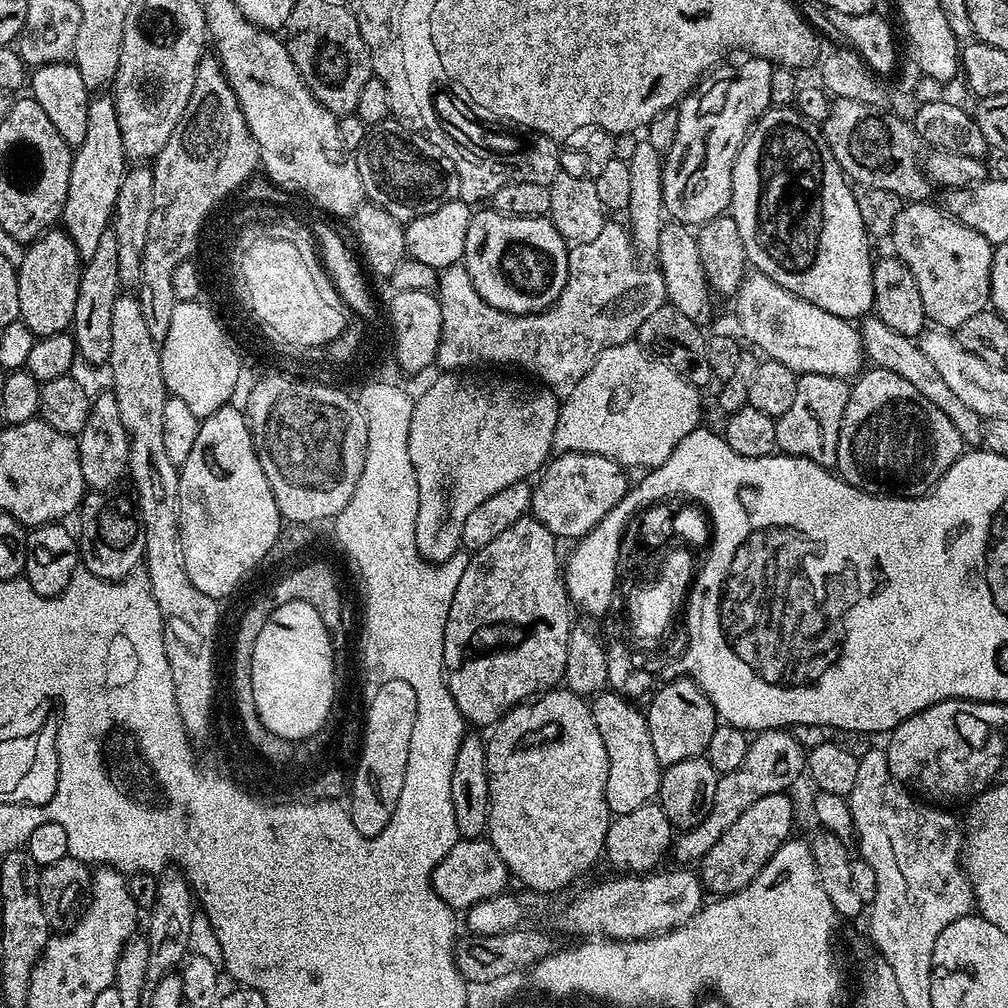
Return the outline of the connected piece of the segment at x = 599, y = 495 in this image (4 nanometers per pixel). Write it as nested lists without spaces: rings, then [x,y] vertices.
[[[562,452],[553,455],[532,489],[531,515],[552,531],[553,536],[583,538],[627,494],[629,473],[610,458],[589,452]]]

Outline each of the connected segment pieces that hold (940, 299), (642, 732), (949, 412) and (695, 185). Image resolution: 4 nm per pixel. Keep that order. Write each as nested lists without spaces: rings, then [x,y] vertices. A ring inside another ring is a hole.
[[[908,202],[901,207],[898,218],[892,227],[890,243],[893,244],[895,255],[904,261],[904,265],[914,274],[918,282],[918,294],[922,294],[922,306],[925,317],[932,320],[933,325],[944,330],[954,330],[966,322],[966,318],[985,311],[989,303],[988,269],[992,266],[994,245],[978,230],[970,230],[962,222],[948,215],[943,207],[935,208],[932,202]]]
[[[611,690],[599,693],[590,707],[594,726],[598,726],[598,734],[602,734],[602,746],[606,746],[606,806],[609,813],[617,817],[638,810],[638,806],[653,803],[660,795],[662,766],[654,754],[654,742],[650,742],[647,715],[641,709],[639,712],[635,703]]]
[[[869,314],[859,321],[858,331],[864,344],[865,355],[875,367],[885,368],[906,378],[906,382],[910,382],[910,386],[914,386],[918,394],[930,398],[930,402],[934,402],[934,406],[938,406],[938,410],[942,410],[942,414],[946,414],[946,418],[954,422],[965,445],[976,446],[983,441],[985,421],[970,406],[966,406],[966,402],[962,402],[962,398],[958,398],[958,394],[954,394],[954,390],[950,390],[946,382],[942,382],[942,374],[934,370],[934,362],[930,362],[930,358],[922,354],[919,343],[913,337],[898,334],[898,330],[890,330],[890,326],[886,326],[886,322],[882,322],[874,314]]]
[[[760,56],[748,58],[741,68],[720,68],[709,71],[696,87],[680,101],[676,108],[678,130],[674,142],[662,156],[660,178],[662,182],[663,211],[668,212],[673,221],[685,226],[699,226],[723,217],[732,203],[732,175],[734,162],[744,145],[744,139],[752,131],[753,124],[773,107],[770,98],[770,78],[773,61]]]

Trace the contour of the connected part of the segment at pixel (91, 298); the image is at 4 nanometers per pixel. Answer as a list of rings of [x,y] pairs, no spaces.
[[[109,226],[98,242],[98,250],[87,259],[80,274],[78,302],[74,306],[71,331],[76,338],[79,359],[88,364],[107,365],[110,354],[110,326],[114,318],[114,302],[121,295],[122,277],[119,270],[119,246],[115,230]]]

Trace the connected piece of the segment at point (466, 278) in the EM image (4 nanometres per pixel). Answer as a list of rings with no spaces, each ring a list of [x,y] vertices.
[[[606,222],[602,226],[602,231],[598,234],[598,238],[594,238],[594,242],[571,245],[568,250],[568,277],[562,294],[556,299],[555,304],[549,306],[546,311],[531,312],[529,316],[511,316],[509,312],[503,312],[486,303],[478,294],[478,290],[474,290],[474,286],[470,282],[470,274],[464,269],[463,263],[455,264],[452,268],[443,269],[438,276],[438,299],[442,310],[442,338],[436,351],[435,367],[440,368],[440,370],[460,370],[463,369],[462,366],[470,364],[513,364],[516,368],[525,368],[526,371],[540,376],[541,380],[539,381],[551,388],[557,397],[567,398],[574,390],[574,386],[578,386],[580,379],[588,373],[592,361],[597,356],[600,356],[606,349],[612,348],[615,344],[629,343],[635,337],[638,326],[642,324],[642,318],[646,318],[646,314],[654,314],[654,310],[658,310],[667,301],[666,282],[662,278],[659,267],[647,268],[646,265],[640,264],[640,260],[636,257],[636,252],[632,247],[634,247],[634,242],[627,227],[623,223],[612,224],[612,222]]]

